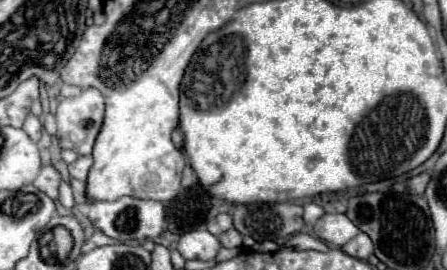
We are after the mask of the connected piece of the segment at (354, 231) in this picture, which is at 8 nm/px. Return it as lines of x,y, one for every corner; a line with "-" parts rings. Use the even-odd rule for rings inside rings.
323,214
317,220
313,232
317,238
333,246
343,246
359,234
359,228
345,214

